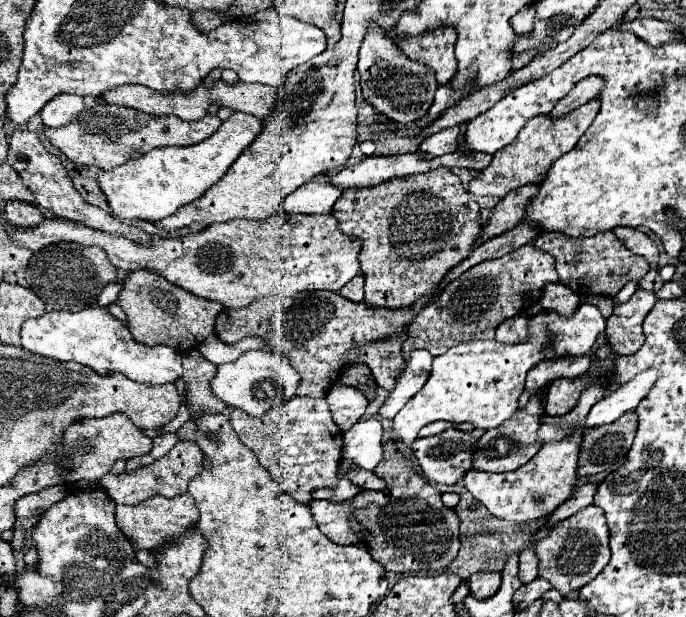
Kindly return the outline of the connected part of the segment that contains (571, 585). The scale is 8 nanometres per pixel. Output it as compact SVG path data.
M595 505L581 509L579 513L557 523L551 533L535 545L535 553L539 557L539 577L547 579L561 595L567 597L571 591L577 591L595 579L609 563L609 529L605 513Z

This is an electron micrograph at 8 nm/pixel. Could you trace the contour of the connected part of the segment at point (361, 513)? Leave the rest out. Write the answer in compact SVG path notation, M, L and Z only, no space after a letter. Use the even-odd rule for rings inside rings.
M393 431L383 433L383 451L385 451L383 461L373 471L375 471L375 475L385 477L385 481L391 481L387 487L387 493L361 489L359 495L355 495L353 499L343 501L343 503L311 501L309 507L311 507L311 513L315 515L315 523L323 531L323 535L327 535L327 539L331 539L333 543L339 543L339 545L365 543L371 557L377 563L381 563L385 567L385 571L401 573L401 575L405 575L405 573L437 573L437 571L445 569L459 551L459 517L455 515L453 509L449 509L441 503L441 495L437 493L437 489L423 479L423 475L417 471L415 463L401 451ZM351 519L355 519L359 523L359 529L351 529L351 525L349 525ZM363 531L369 533L369 537L365 541L361 535Z

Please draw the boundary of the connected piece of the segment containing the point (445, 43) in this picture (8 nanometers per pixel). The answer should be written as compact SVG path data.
M437 27L435 31L425 31L417 37L401 35L395 41L409 59L435 69L439 85L445 85L457 71L455 39L457 31L453 27Z

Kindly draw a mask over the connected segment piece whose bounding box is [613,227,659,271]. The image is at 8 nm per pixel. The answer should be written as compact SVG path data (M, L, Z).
M617 227L613 233L623 241L623 245L627 249L643 255L651 263L651 269L657 271L657 267L659 267L659 247L647 233L639 231L639 229L633 229L633 227Z

